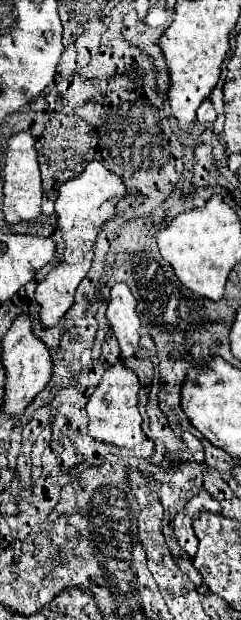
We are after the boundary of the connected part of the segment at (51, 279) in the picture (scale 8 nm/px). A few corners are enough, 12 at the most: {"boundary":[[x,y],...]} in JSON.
{"boundary":[[92,160],[60,186],[66,250],[36,288],[40,324],[56,326],[90,270],[96,236],[126,194]]}

